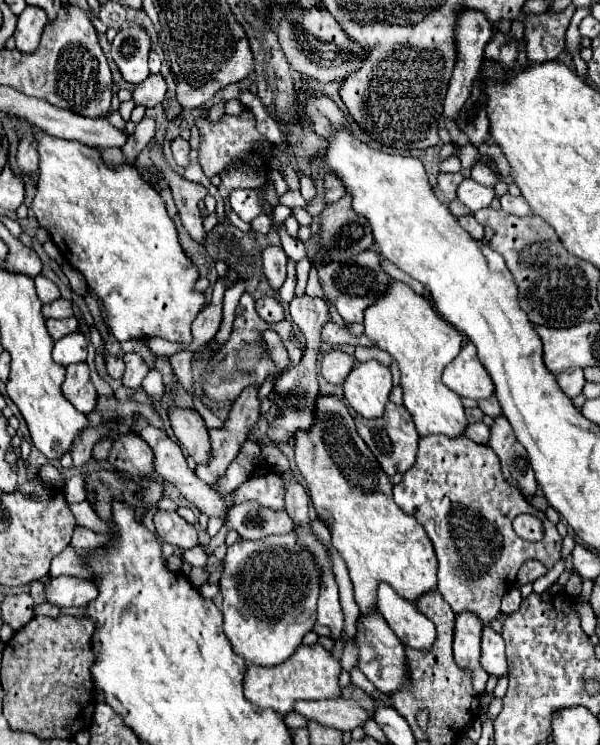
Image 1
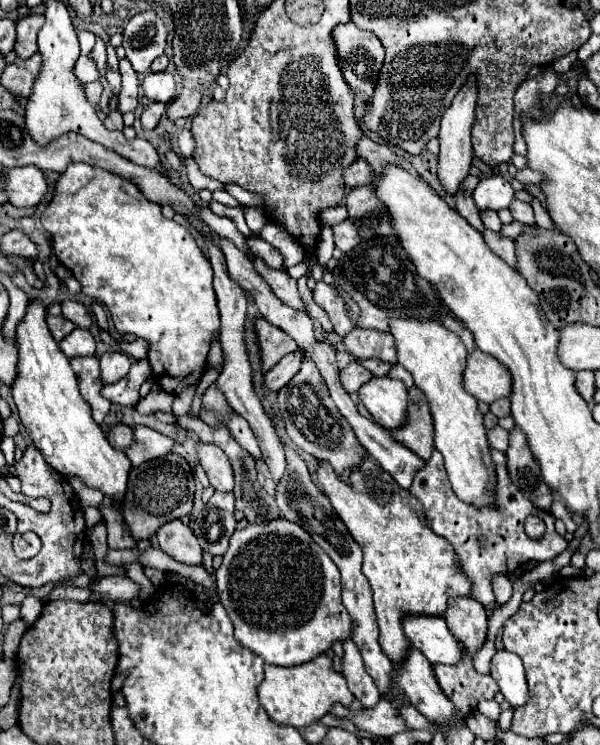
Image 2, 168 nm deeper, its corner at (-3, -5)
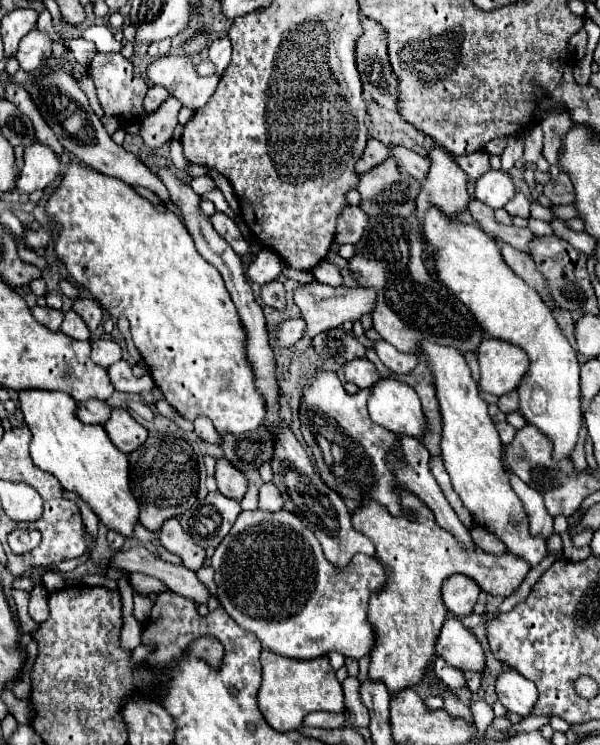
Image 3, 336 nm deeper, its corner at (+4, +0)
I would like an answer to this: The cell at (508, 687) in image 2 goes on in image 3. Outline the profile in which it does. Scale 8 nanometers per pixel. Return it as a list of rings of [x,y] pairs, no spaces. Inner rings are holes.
[[[505,668],[497,680],[499,702],[509,710],[527,718],[537,702],[537,688],[533,682],[523,678],[517,670]]]

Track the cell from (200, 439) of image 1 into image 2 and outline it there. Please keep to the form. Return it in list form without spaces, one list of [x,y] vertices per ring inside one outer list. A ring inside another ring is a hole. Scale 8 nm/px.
[[[198,443],[196,445],[196,459],[206,471],[210,485],[220,491],[232,491],[234,487],[234,477],[232,477],[232,467],[224,451],[220,447],[210,445],[210,443]]]

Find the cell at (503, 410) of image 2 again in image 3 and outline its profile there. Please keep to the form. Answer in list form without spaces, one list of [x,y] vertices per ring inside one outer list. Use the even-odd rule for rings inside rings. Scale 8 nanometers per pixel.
[[[513,390],[513,392],[509,392],[509,394],[503,394],[501,398],[499,398],[499,410],[501,412],[505,412],[505,414],[509,414],[509,412],[517,412],[517,392]]]

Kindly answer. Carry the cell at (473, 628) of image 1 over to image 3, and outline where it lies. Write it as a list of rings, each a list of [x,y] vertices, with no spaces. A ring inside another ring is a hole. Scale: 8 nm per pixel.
[[[453,574],[449,576],[443,586],[443,602],[445,606],[455,614],[455,616],[467,616],[473,612],[473,606],[477,602],[477,596],[481,592],[481,588],[477,586],[477,582],[473,582],[473,578],[465,576],[465,574]]]

